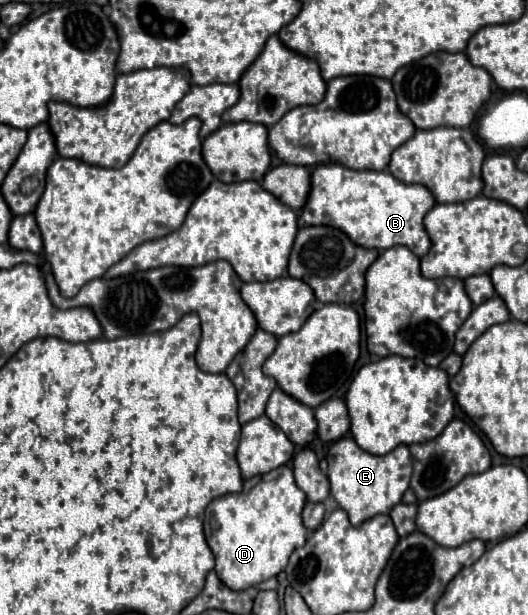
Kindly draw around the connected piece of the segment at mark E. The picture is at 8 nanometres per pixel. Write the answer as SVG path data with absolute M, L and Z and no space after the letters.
M344 436L334 442L326 454L328 460L328 480L332 486L332 496L340 508L344 508L354 526L376 514L388 514L408 490L410 474L412 474L412 458L408 446L398 446L384 456L374 456L362 448L358 448L356 440Z

